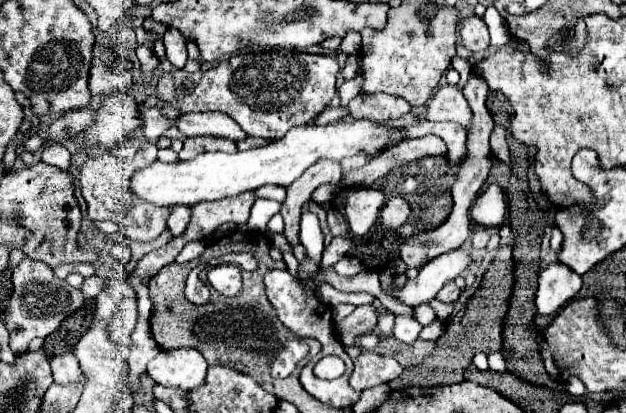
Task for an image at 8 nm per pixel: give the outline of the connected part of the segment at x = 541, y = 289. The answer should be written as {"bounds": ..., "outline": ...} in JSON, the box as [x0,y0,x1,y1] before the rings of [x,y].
{"bounds":[535,262,581,316],"outline":[[[561,262],[549,264],[539,274],[539,286],[535,294],[537,314],[553,316],[567,302],[571,302],[579,290],[581,290],[579,274],[575,274],[571,268],[563,266]]]}

